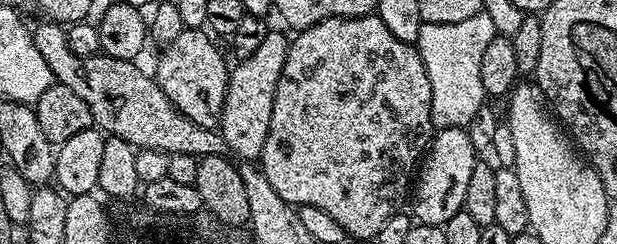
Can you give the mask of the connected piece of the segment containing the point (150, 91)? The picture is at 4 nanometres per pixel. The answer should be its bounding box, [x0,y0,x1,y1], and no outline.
[32,23,228,157]

